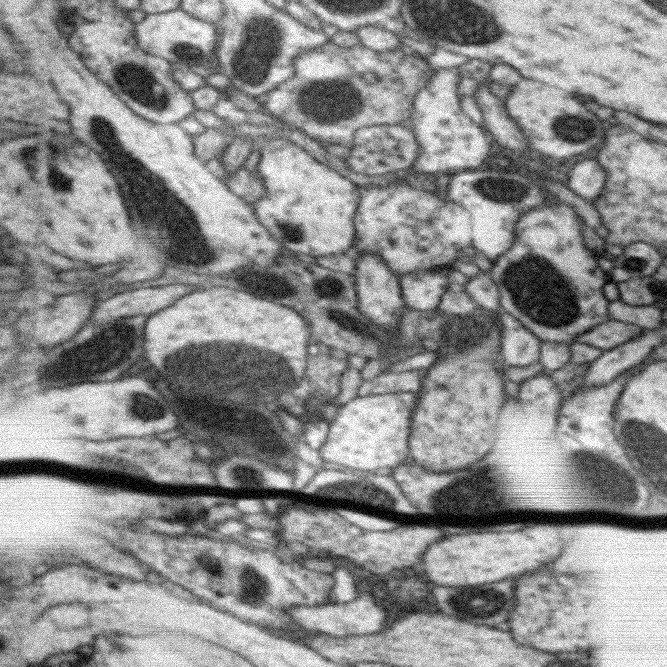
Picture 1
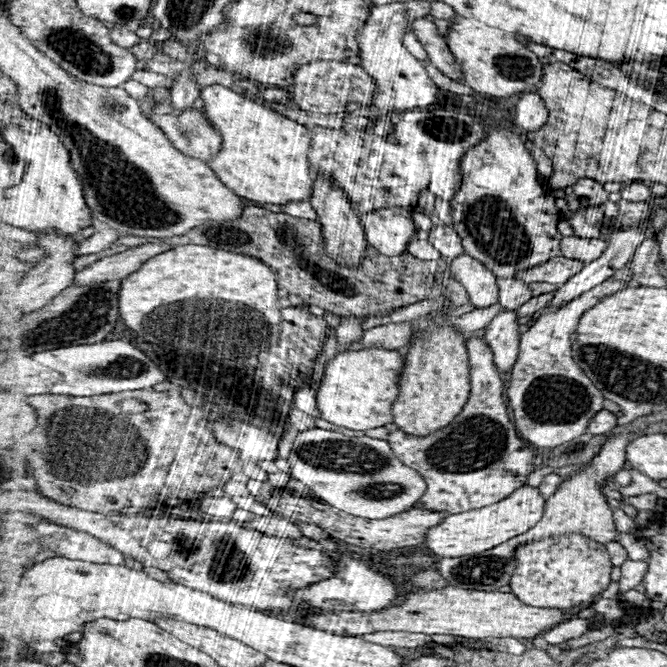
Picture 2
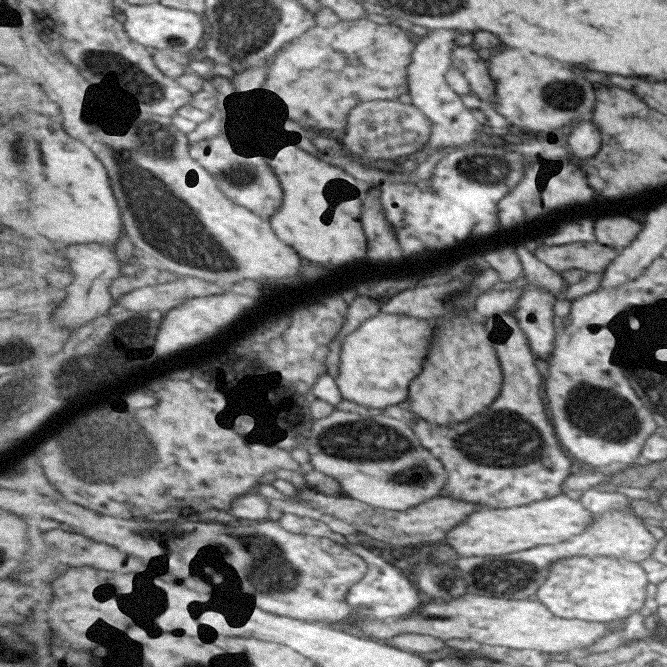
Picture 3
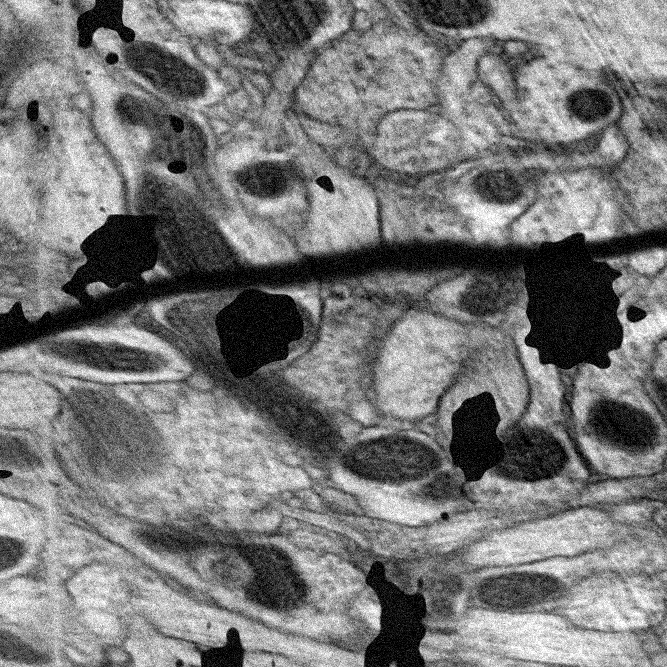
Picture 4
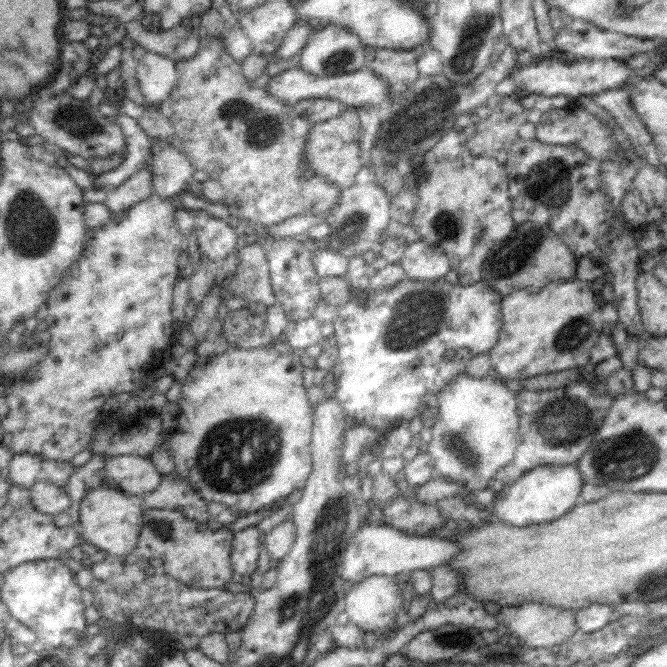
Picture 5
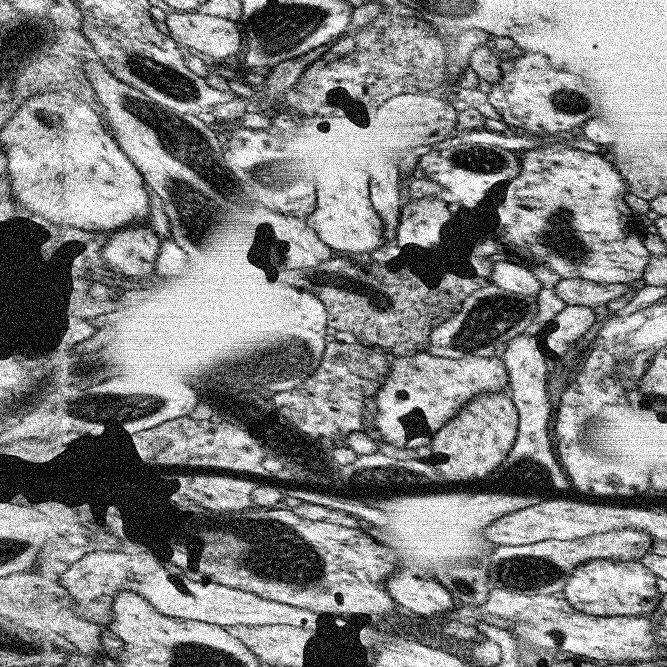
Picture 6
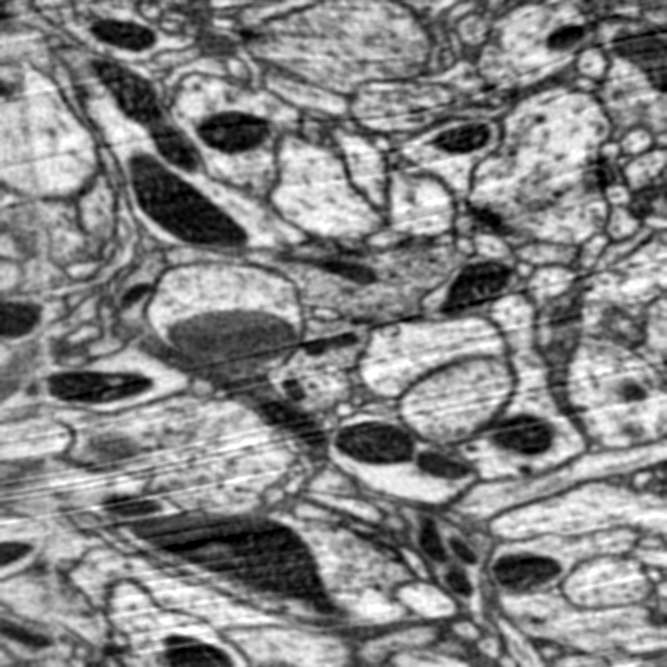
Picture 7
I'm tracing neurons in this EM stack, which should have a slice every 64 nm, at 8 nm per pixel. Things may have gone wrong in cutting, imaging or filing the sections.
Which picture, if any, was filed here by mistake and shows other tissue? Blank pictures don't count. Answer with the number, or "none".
5

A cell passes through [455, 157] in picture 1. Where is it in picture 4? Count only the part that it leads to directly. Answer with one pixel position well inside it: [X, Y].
[461, 68]

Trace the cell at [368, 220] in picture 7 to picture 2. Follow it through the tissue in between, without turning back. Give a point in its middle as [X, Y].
[265, 157]

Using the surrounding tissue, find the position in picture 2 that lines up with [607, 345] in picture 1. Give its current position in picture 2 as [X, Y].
[561, 279]

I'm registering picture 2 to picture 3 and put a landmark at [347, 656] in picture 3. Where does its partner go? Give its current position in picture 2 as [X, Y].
[313, 650]

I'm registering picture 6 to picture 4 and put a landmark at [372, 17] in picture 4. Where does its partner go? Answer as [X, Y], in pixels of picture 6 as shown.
[371, 13]

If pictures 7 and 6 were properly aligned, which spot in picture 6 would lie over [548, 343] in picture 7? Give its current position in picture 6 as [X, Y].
[550, 387]

